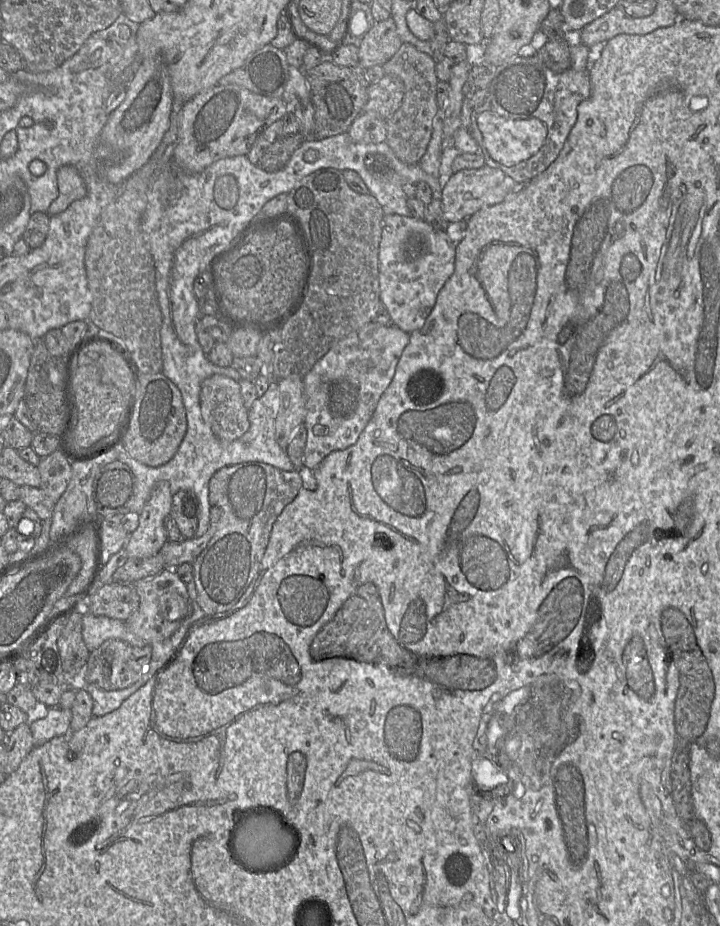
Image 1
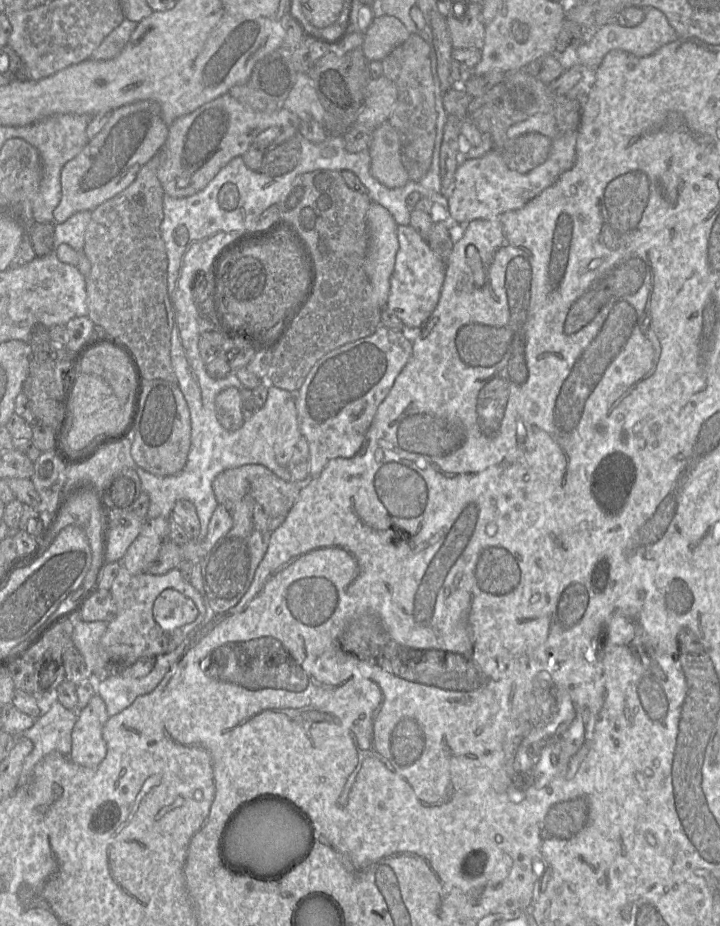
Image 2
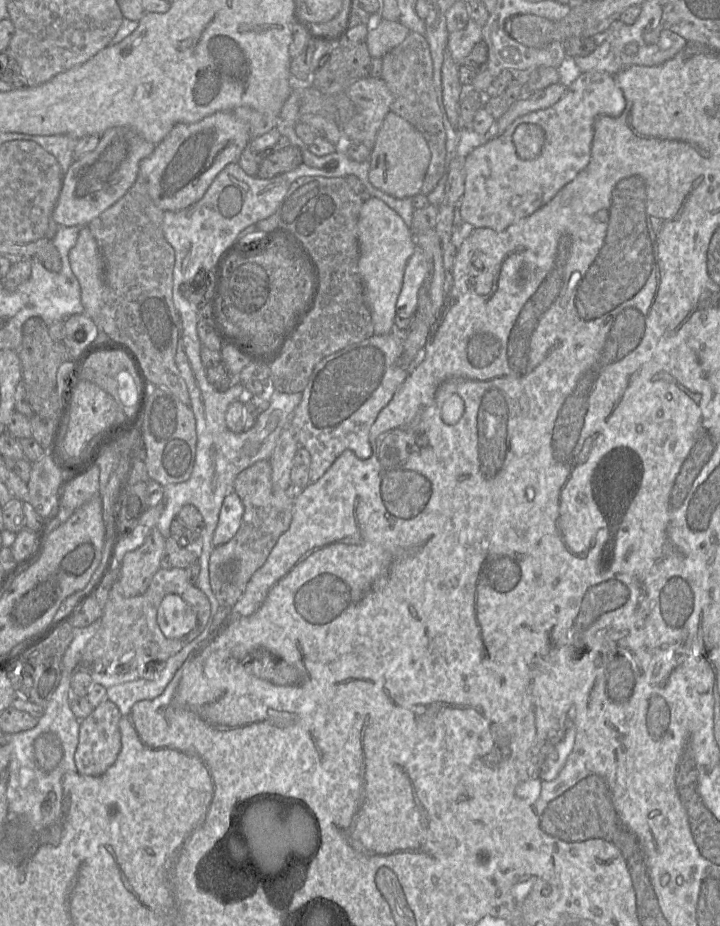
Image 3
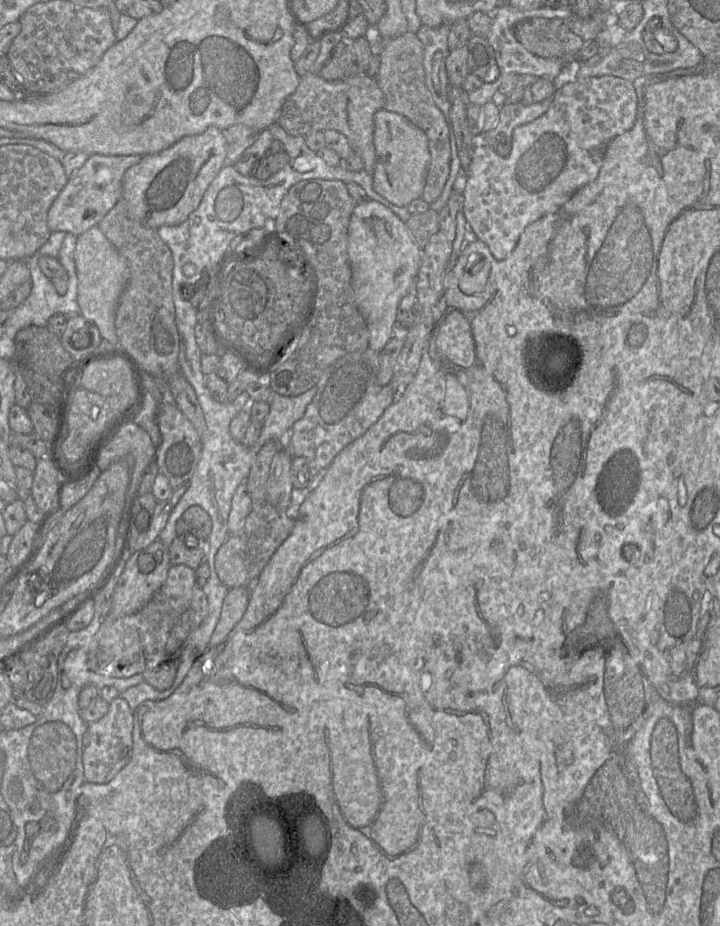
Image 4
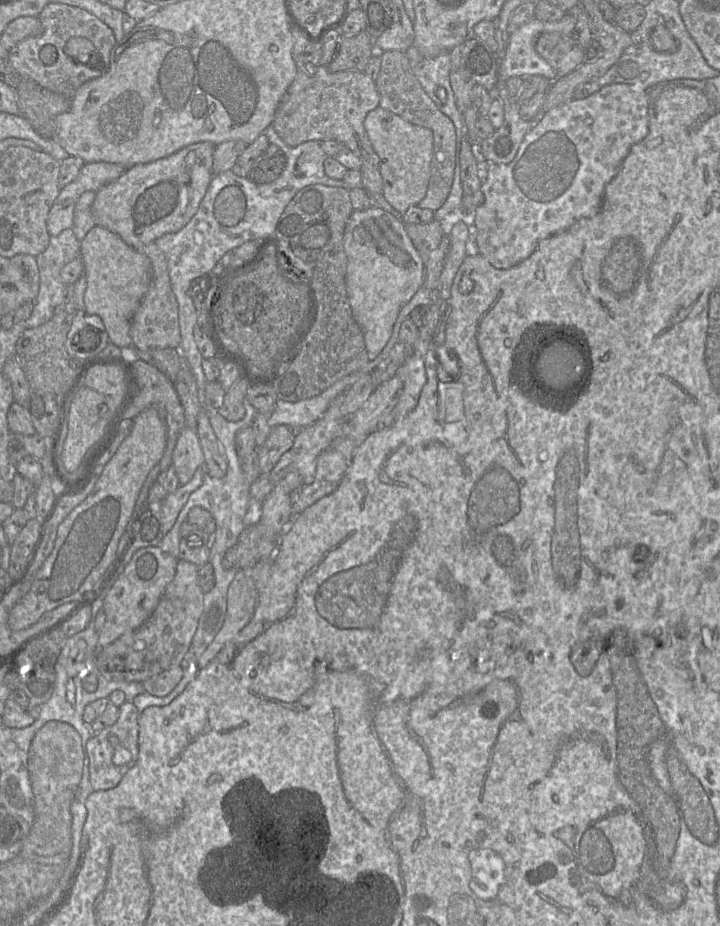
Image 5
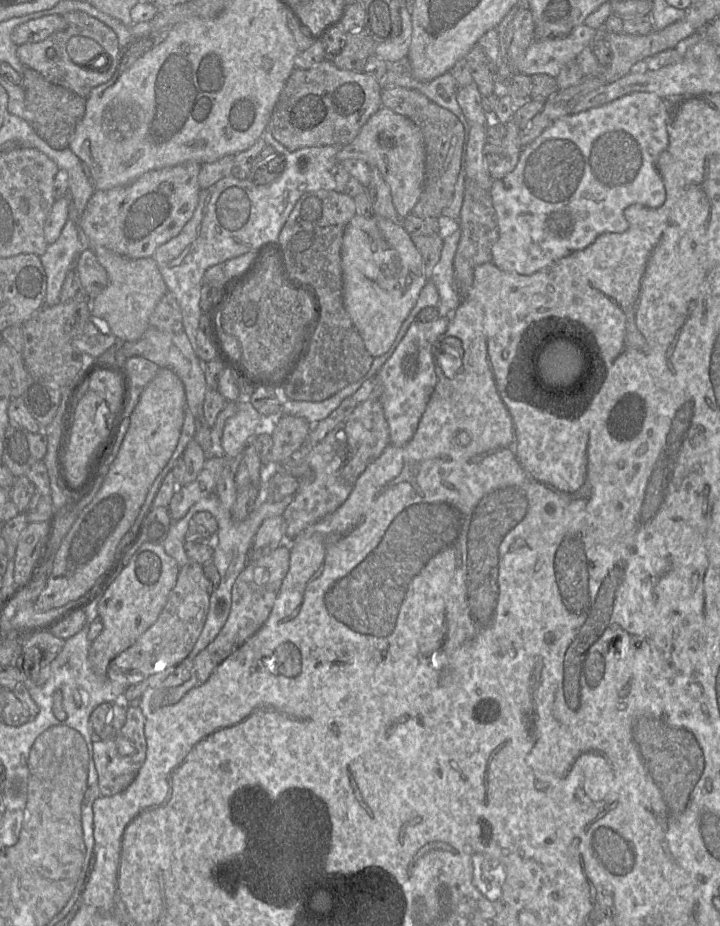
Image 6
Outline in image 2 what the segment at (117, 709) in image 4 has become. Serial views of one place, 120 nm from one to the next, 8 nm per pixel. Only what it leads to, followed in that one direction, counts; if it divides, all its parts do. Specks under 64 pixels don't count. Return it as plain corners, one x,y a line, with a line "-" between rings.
98,694
90,699
86,707
77,711
69,754
74,763
85,767
96,767
102,762
107,753
103,728
108,719
105,703

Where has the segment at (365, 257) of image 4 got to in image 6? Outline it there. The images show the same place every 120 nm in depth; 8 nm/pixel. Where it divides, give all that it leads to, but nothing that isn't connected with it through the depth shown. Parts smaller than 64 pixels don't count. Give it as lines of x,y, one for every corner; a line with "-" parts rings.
355,215
346,225
341,248
343,303
373,358
385,354
427,283
420,251
401,222

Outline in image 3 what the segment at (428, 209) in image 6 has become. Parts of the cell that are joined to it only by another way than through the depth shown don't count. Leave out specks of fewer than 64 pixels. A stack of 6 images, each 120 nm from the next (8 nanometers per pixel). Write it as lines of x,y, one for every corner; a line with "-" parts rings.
409,32
402,43
382,57
382,76
392,94
391,112
412,124
425,138
431,152
421,193
430,194
446,172
446,131
433,85
433,62
426,38

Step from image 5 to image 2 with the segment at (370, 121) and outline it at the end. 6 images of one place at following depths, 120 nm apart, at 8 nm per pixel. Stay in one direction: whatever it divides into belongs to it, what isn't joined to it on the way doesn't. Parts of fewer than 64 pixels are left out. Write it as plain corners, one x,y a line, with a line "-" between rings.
388,121
373,132
369,152
370,172
381,184
388,188
400,188
410,181
402,163
401,136

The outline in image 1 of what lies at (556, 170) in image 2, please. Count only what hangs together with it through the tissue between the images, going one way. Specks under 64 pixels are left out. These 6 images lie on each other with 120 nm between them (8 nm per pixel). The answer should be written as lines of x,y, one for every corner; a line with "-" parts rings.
486,165
453,173
441,191
443,216
449,223
467,220
482,208
501,203
508,194
517,190
519,185
524,184
517,184
501,170

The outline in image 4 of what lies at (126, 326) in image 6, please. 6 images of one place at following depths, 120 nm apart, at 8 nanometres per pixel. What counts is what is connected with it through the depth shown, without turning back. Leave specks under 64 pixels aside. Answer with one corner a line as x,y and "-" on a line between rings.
94,225
77,236
74,259
78,277
78,303
81,315
95,323
102,339
122,348
115,329
115,318
118,300
128,283
126,260
109,242
98,225

